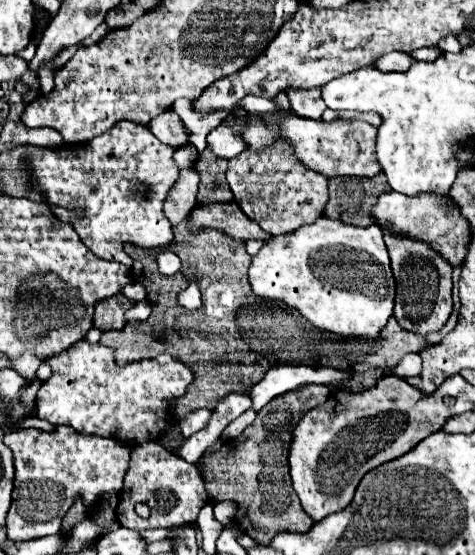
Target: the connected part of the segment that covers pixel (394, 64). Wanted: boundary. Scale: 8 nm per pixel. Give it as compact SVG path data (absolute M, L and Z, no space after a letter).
M393 51L385 57L381 57L381 61L377 61L377 69L381 69L381 71L407 71L413 63L415 63L415 59L409 53Z

